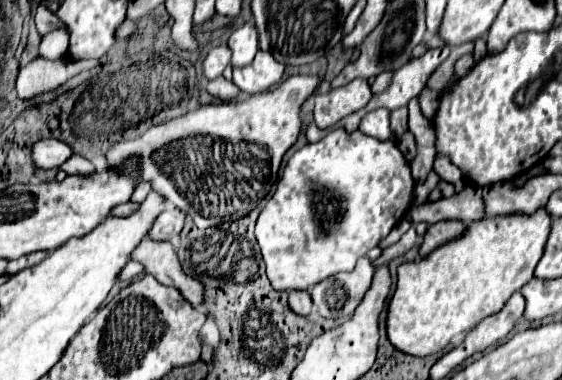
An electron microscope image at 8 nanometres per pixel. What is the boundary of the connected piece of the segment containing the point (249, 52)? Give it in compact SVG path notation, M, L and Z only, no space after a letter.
M248 21L242 27L234 29L228 39L228 47L232 51L232 65L234 67L248 65L258 51L258 33L256 33L254 23Z

